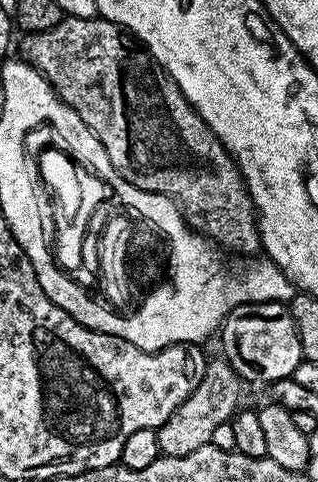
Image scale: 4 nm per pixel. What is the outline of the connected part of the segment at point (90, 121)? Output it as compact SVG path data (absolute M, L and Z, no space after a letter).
M65 16L59 22L59 26L51 26L51 30L31 32L20 38L22 39L20 59L33 67L52 86L57 97L67 106L71 106L71 110L75 110L75 114L79 114L79 118L83 118L83 122L87 122L87 126L93 131L95 138L99 138L99 142L103 142L103 146L107 150L107 158L111 158L111 169L114 173L118 172L116 175L120 179L131 182L131 186L139 186L139 190L170 196L171 199L177 201L181 211L184 212L185 220L189 223L190 228L195 232L200 232L206 240L214 245L220 246L222 249L230 248L233 252L257 254L262 251L261 235L257 229L257 214L253 207L253 199L249 196L245 179L241 177L241 172L237 169L236 160L223 146L223 142L217 140L216 134L209 129L207 122L203 122L203 118L199 118L199 114L191 106L191 102L187 102L187 98L181 93L179 86L157 65L157 61L153 59L150 52L142 51L140 47L137 47L138 49L129 48L128 42L130 43L130 41L123 29L104 18Z

